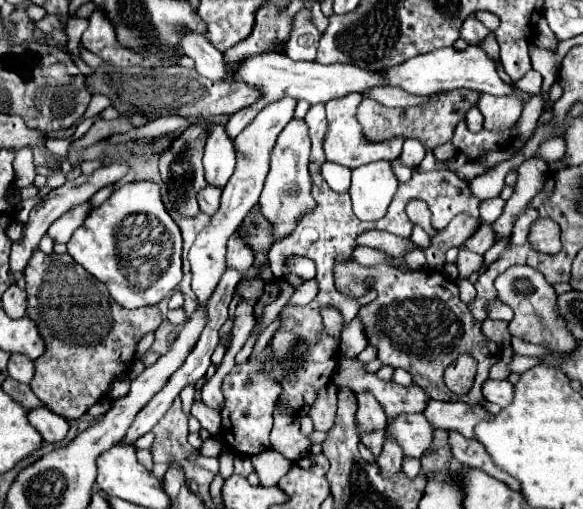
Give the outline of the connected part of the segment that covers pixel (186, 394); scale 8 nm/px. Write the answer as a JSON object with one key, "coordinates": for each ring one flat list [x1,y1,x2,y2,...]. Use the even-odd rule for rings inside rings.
{"coordinates":[[193,383,192,385,187,385,179,394,186,417,190,417,190,409,192,409,195,392,195,384]]}

